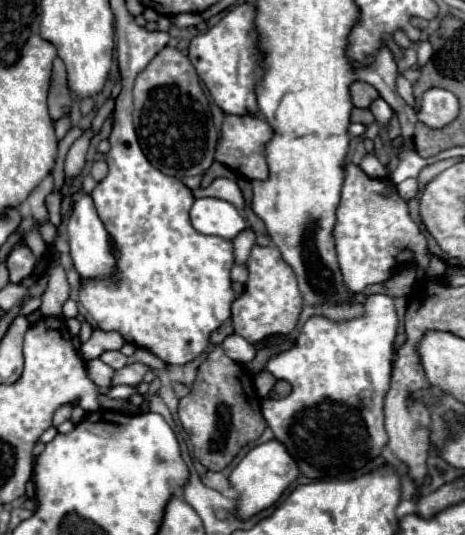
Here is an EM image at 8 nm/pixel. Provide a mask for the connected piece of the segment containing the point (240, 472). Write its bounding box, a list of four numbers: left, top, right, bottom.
[230,438,300,518]

